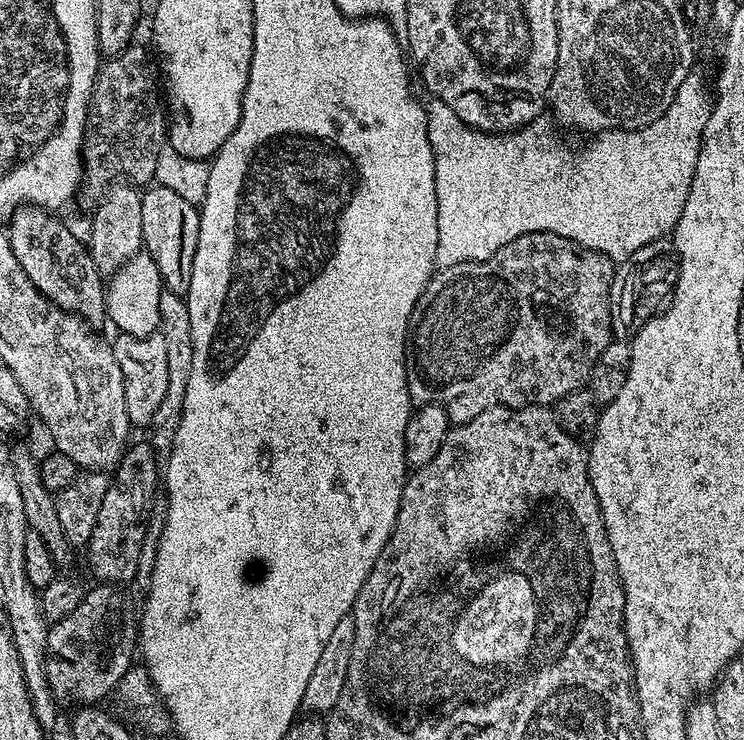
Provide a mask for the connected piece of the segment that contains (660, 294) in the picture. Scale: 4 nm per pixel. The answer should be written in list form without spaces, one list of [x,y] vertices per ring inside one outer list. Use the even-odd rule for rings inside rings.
[[[668,238],[650,242],[642,246],[642,250],[634,250],[630,258],[616,264],[616,273],[610,286],[610,322],[615,339],[632,341],[641,326],[656,315],[661,305],[676,291],[679,265],[676,245]]]

